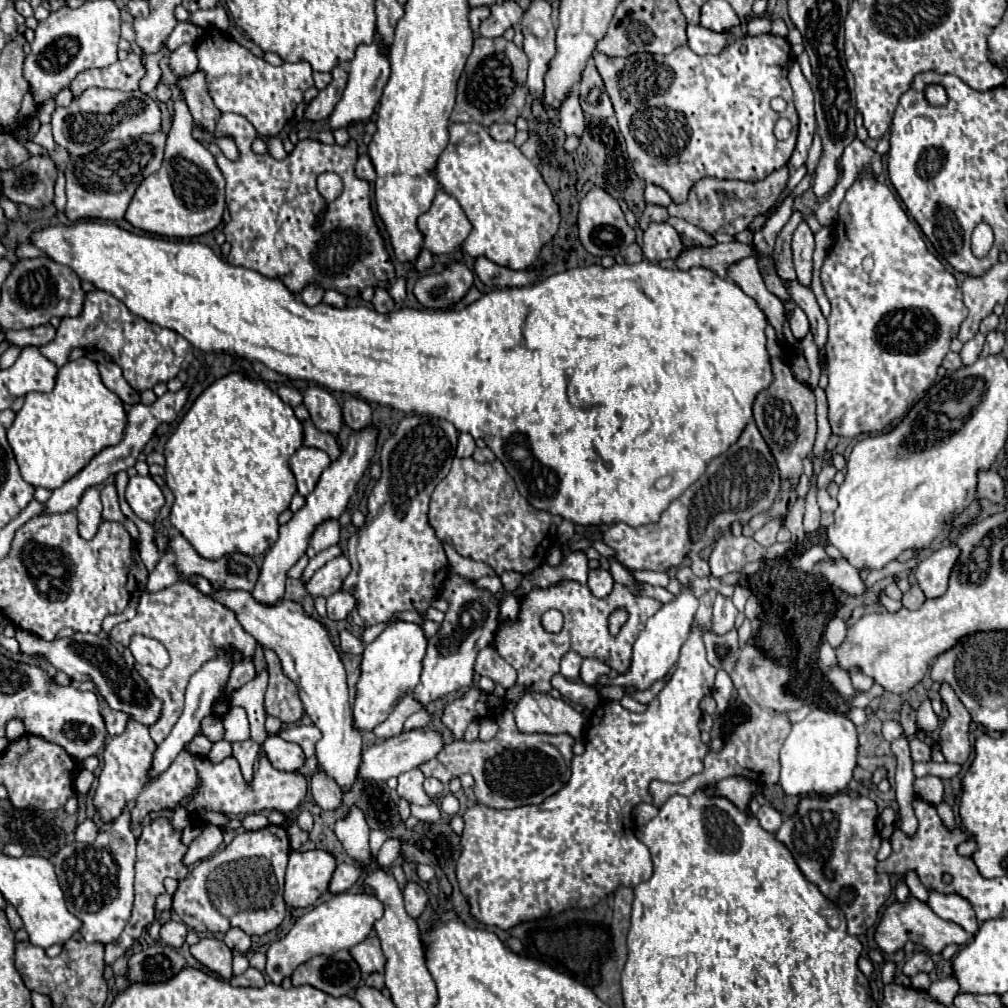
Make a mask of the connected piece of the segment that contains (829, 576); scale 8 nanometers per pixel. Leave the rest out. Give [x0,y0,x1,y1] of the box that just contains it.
[814,560,868,598]

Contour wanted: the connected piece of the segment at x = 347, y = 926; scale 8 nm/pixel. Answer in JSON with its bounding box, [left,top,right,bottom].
[266,892,384,984]

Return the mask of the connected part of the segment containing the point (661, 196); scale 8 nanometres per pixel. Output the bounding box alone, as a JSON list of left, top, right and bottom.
[646,184,672,206]

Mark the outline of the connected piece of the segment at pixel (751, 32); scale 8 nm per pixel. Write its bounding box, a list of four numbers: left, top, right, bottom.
[740,18,771,36]

